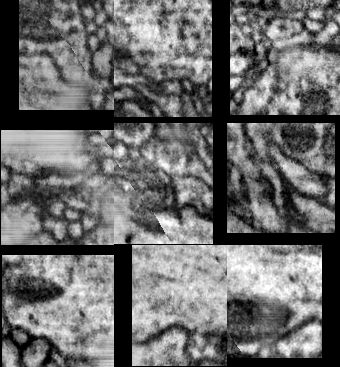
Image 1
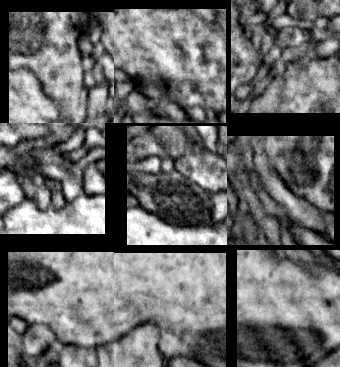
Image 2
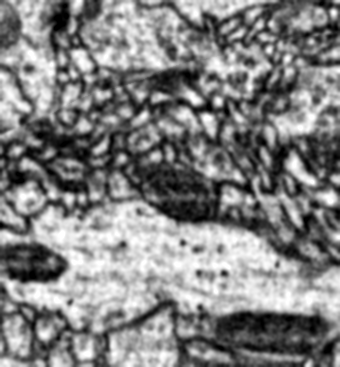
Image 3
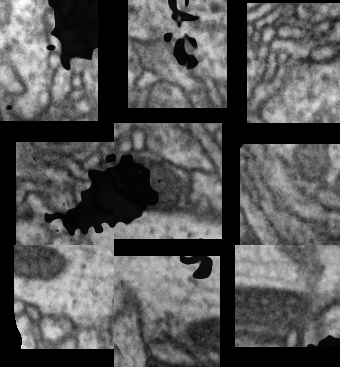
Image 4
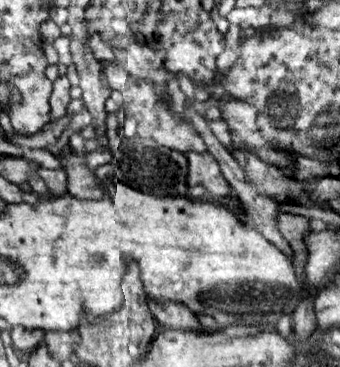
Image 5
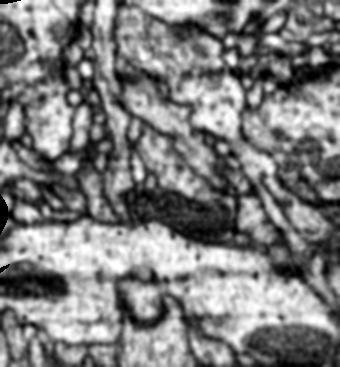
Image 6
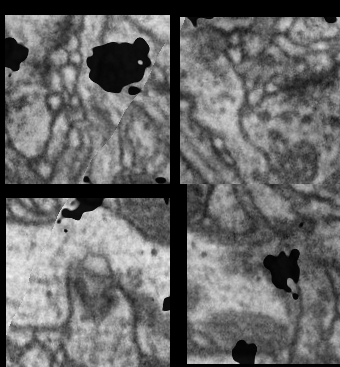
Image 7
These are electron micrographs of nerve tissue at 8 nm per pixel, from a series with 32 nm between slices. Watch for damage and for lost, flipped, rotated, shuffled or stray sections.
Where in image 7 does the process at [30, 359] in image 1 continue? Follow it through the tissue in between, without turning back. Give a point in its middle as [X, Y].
[21, 339]

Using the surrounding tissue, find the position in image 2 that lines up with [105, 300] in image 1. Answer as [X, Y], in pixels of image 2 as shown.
[103, 287]

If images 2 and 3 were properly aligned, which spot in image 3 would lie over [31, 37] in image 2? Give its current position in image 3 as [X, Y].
[6, 32]

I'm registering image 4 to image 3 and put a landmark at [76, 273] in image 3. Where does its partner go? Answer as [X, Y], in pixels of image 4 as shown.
[80, 272]

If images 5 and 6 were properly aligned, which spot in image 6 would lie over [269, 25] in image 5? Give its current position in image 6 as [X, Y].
[293, 80]

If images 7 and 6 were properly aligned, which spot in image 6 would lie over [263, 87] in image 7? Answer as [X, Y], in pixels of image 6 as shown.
[261, 88]

